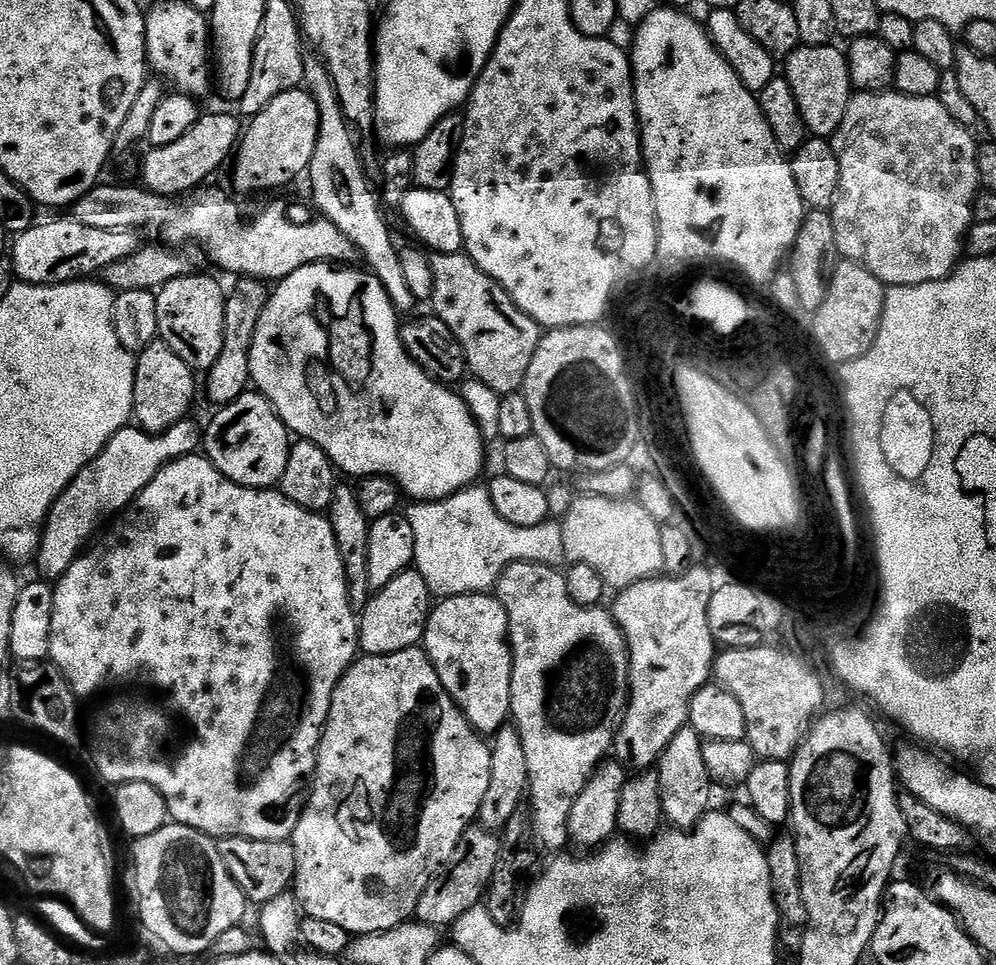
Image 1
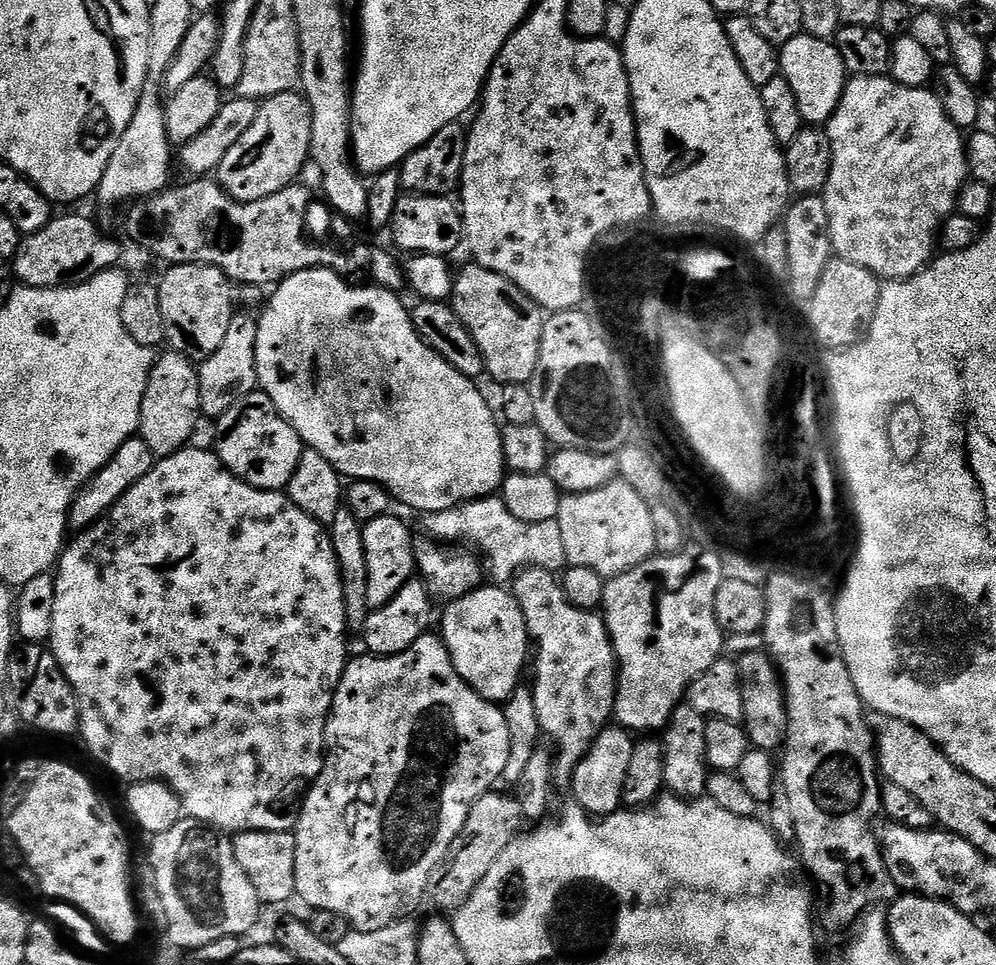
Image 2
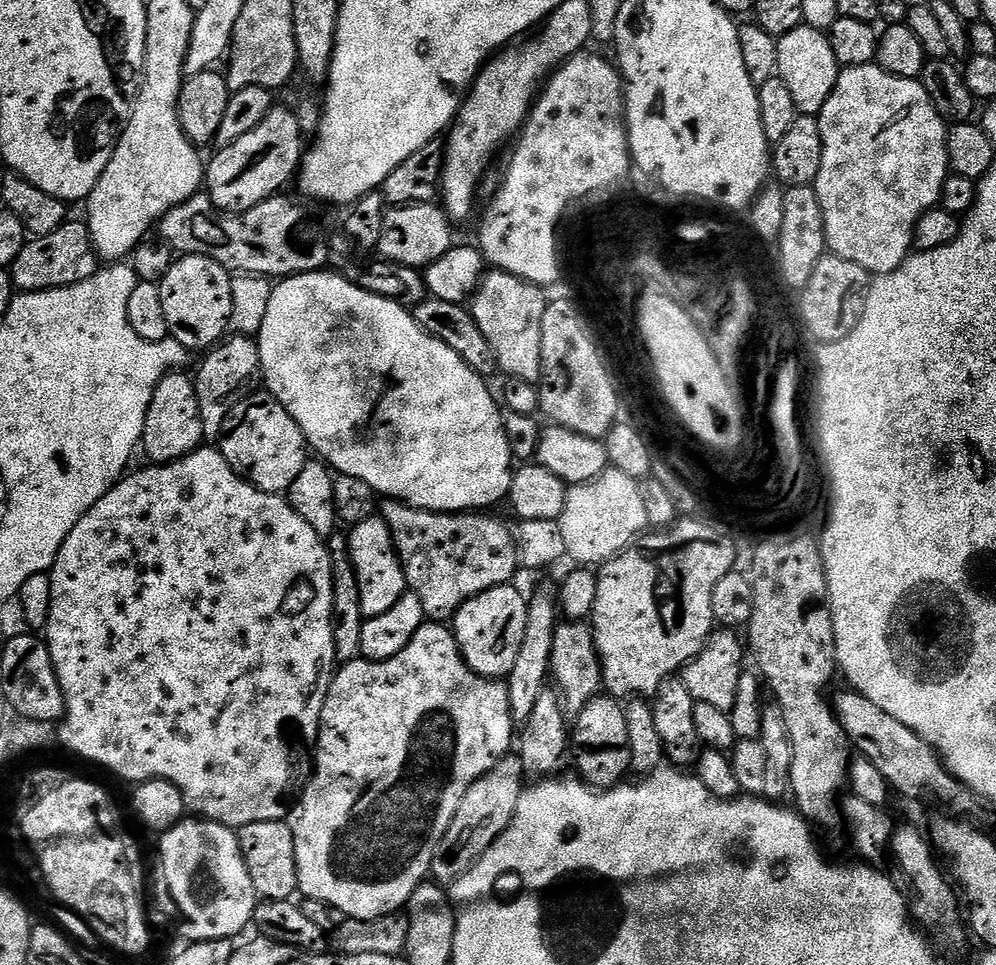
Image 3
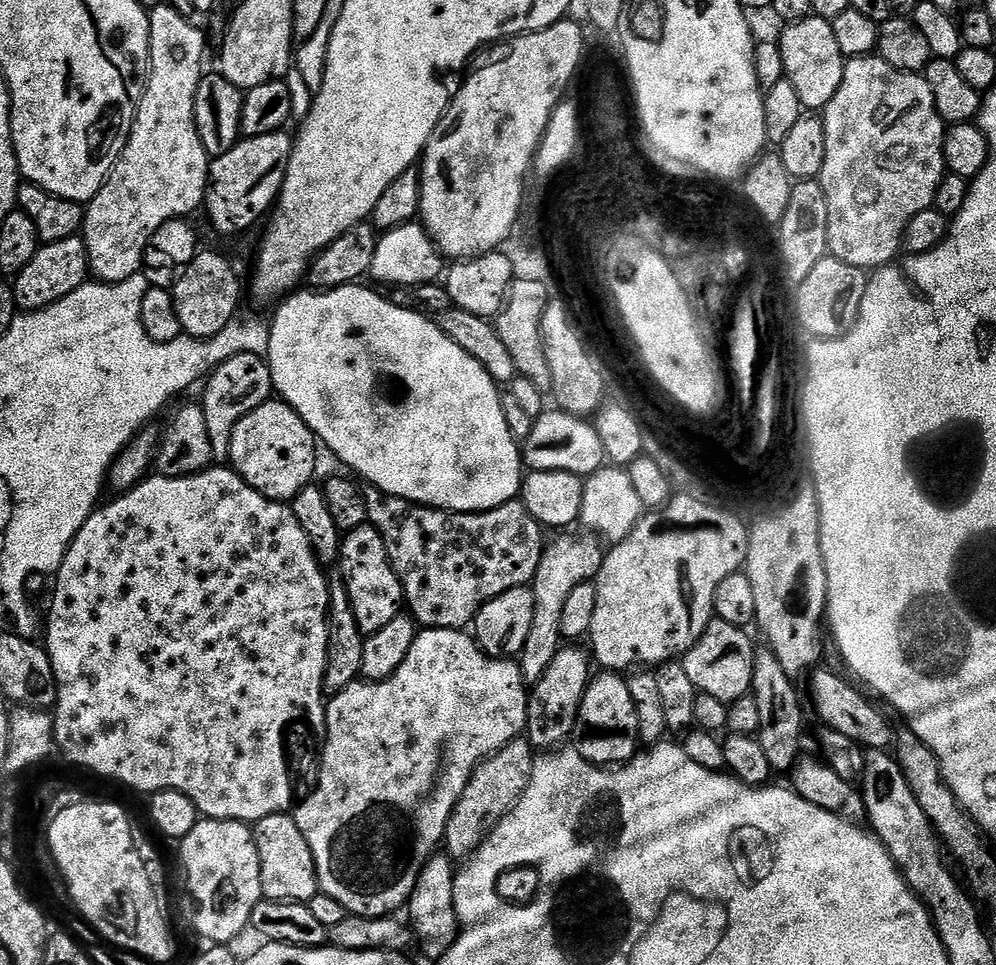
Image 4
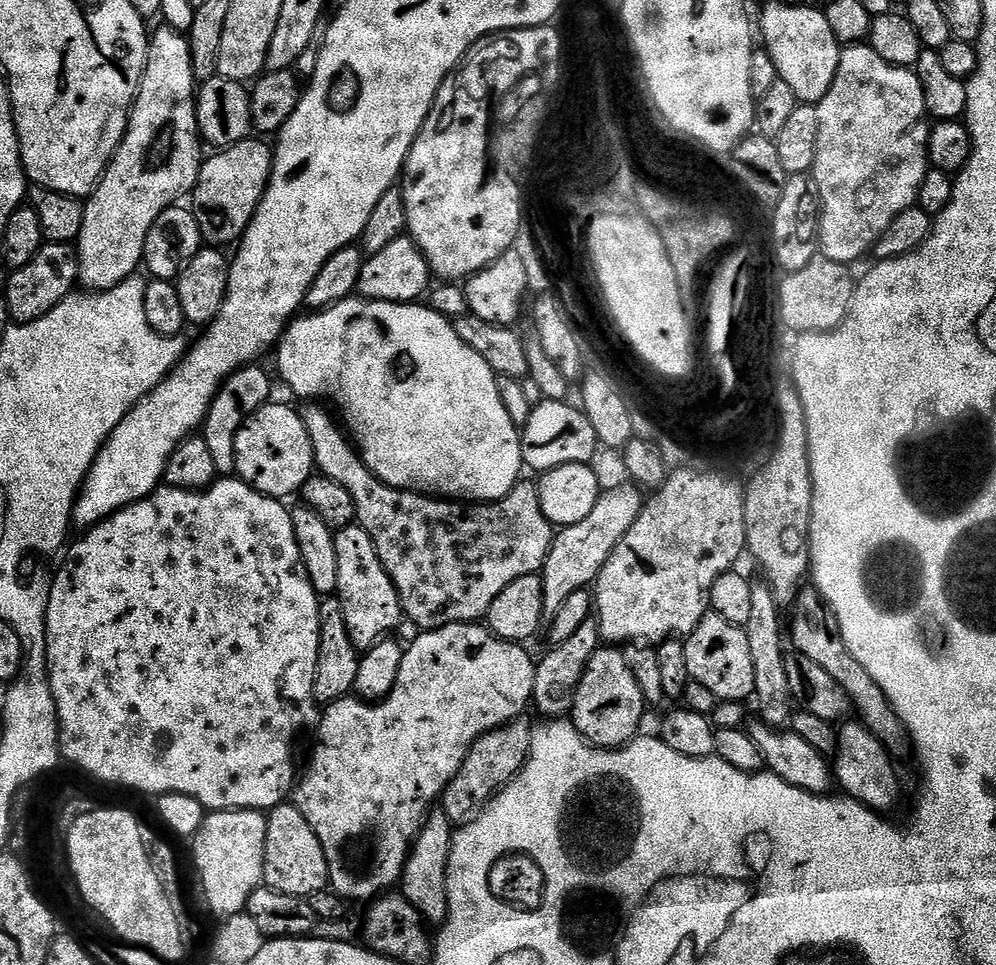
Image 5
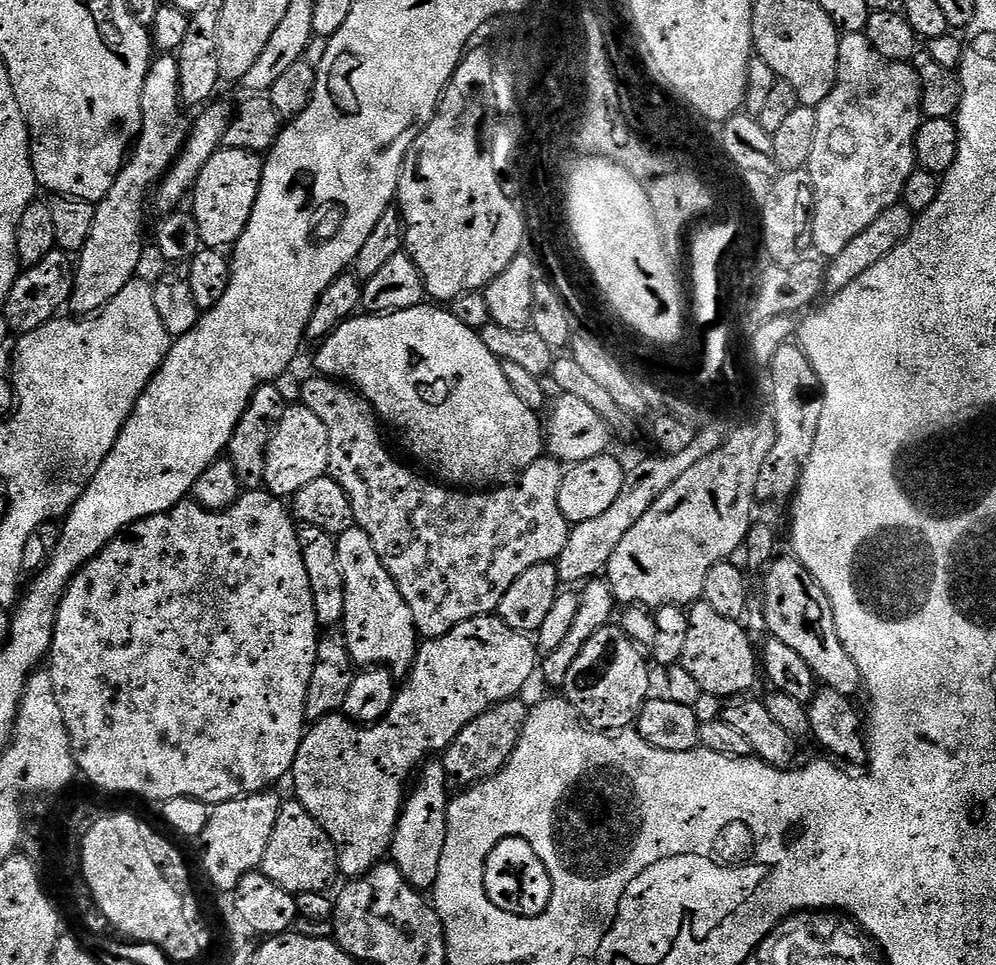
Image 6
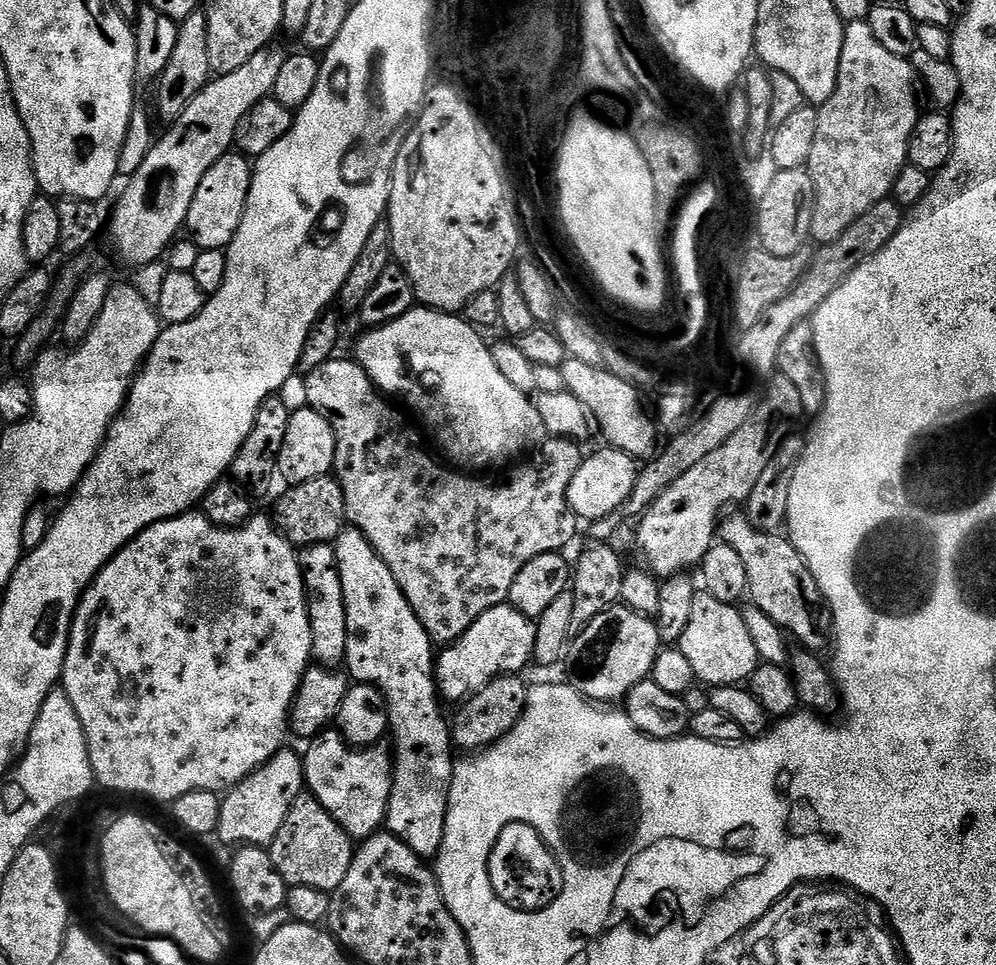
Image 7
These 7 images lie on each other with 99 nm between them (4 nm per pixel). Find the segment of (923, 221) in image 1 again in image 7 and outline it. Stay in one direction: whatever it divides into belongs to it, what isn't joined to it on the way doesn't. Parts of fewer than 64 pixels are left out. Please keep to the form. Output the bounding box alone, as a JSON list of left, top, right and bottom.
[806,20,918,245]

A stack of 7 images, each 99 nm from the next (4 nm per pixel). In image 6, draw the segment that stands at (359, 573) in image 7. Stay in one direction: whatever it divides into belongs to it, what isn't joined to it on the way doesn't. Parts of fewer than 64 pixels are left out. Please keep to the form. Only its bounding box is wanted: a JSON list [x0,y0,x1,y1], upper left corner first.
[336,526,450,890]

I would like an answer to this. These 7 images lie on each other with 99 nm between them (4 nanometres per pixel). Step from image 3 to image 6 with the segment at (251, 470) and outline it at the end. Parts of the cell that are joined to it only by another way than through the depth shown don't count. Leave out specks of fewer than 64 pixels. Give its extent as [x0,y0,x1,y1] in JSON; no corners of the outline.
[263,402,328,498]

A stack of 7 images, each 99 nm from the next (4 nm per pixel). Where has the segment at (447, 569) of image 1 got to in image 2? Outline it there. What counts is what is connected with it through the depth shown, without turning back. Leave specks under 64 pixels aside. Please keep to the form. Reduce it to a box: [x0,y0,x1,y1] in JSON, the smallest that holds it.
[423,494,567,585]

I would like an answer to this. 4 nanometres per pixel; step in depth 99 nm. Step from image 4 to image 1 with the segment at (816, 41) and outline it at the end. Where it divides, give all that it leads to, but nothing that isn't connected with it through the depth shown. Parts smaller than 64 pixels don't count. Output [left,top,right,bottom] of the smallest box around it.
[783,44,854,138]

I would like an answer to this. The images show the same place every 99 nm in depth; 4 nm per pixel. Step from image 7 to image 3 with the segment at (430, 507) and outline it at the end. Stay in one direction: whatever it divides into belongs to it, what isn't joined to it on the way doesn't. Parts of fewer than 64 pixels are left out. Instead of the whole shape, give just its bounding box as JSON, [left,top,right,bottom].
[378,500,518,621]

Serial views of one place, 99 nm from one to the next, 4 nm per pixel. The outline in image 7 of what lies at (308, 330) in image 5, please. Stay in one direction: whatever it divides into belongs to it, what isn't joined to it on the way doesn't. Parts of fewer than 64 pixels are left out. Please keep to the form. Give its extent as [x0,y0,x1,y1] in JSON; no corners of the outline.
[354,306,548,470]

